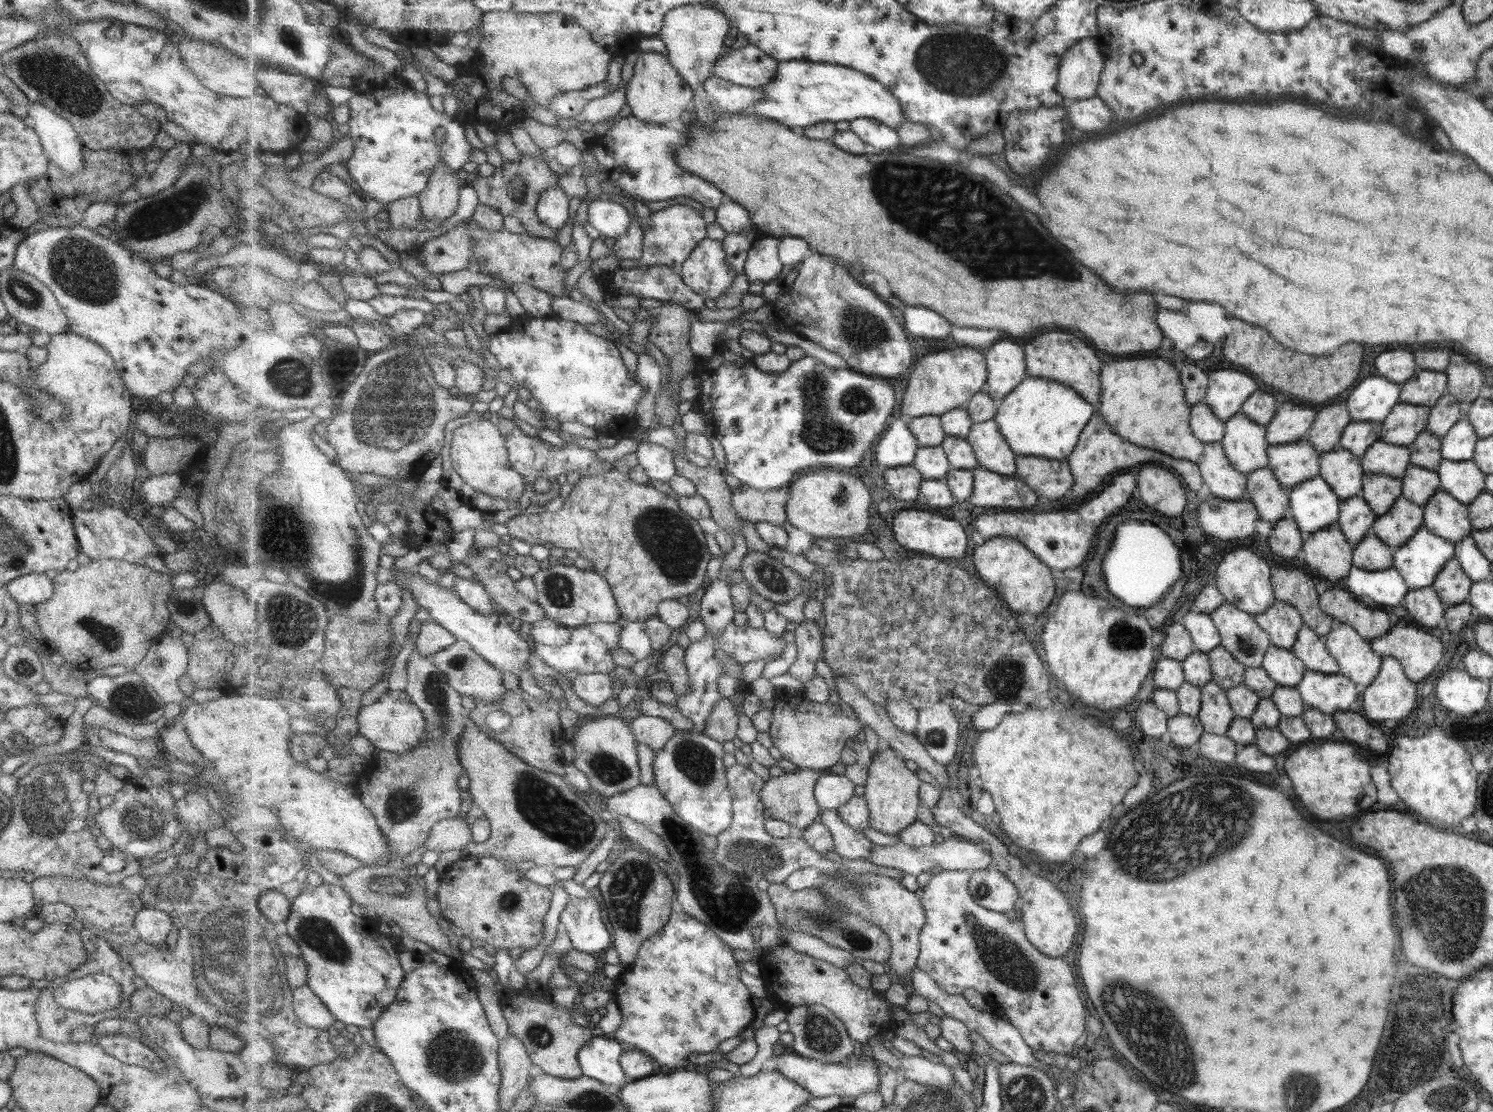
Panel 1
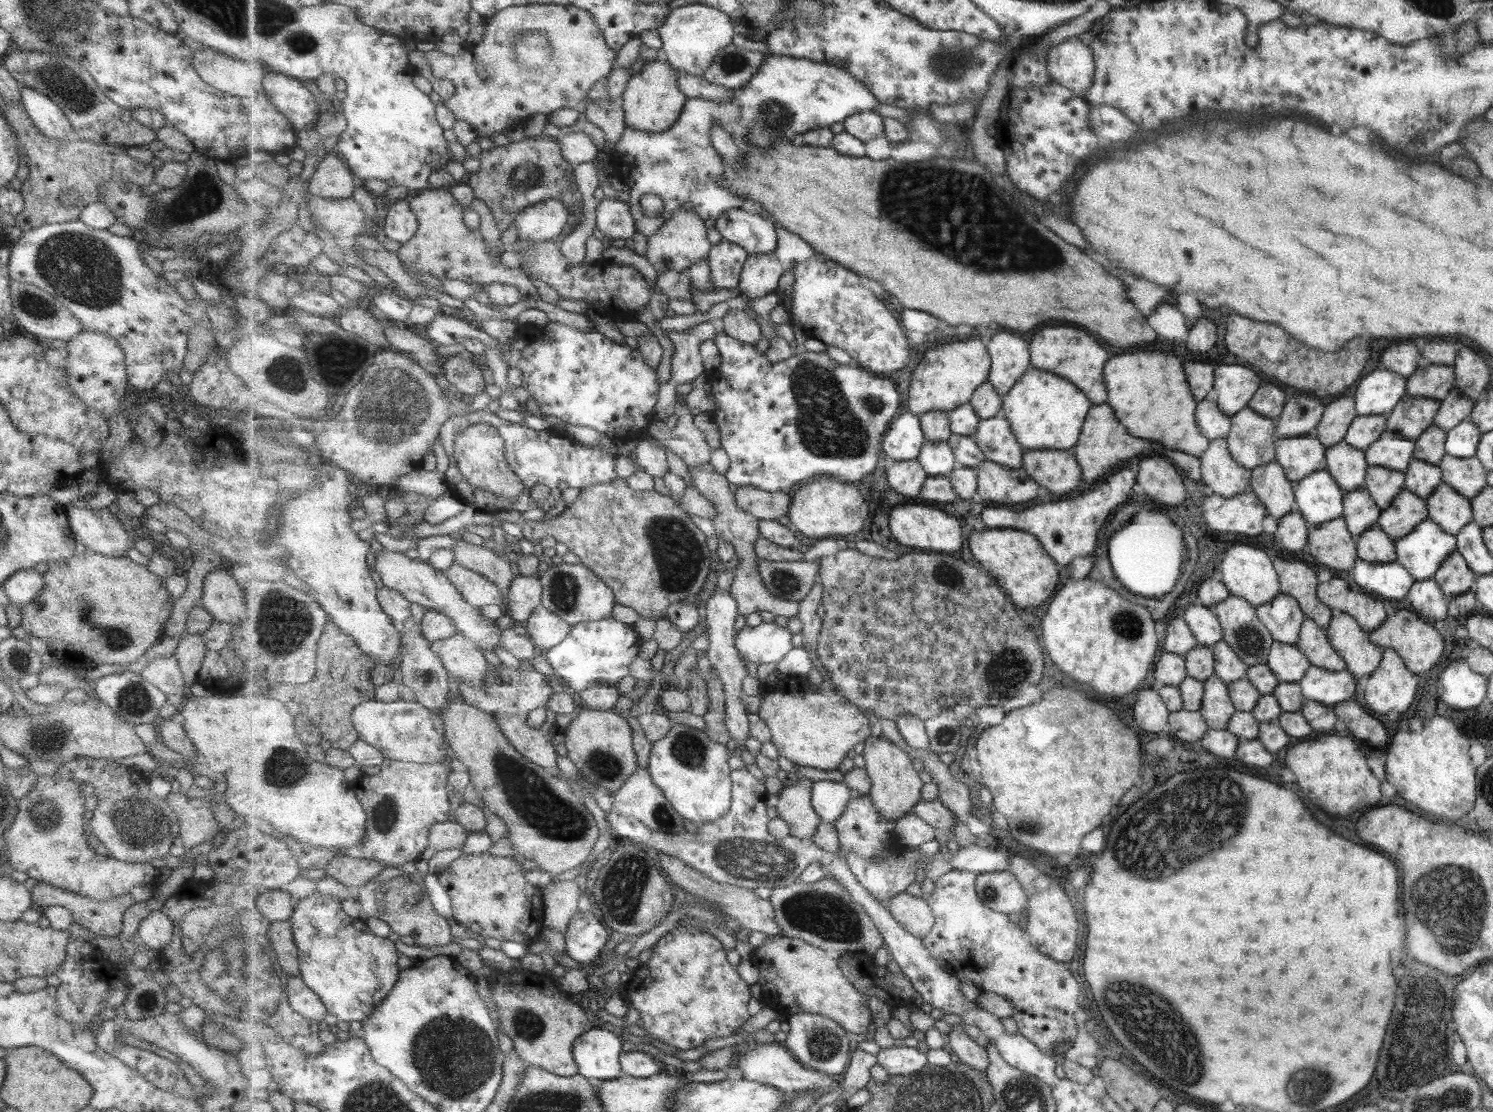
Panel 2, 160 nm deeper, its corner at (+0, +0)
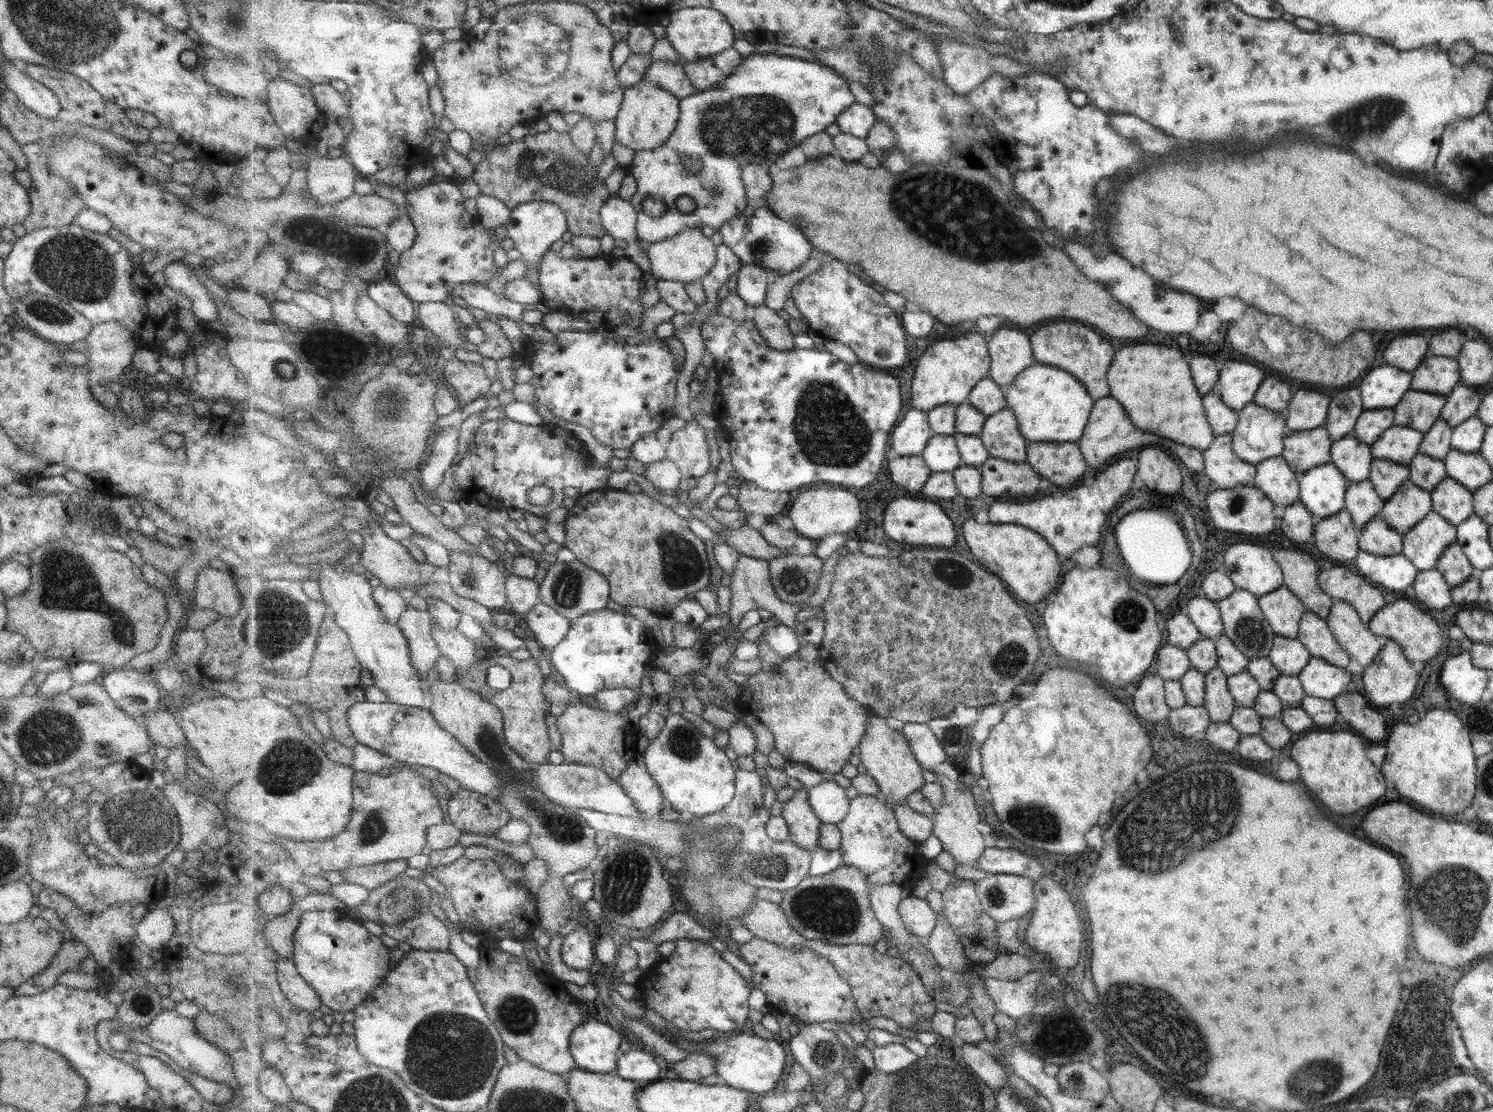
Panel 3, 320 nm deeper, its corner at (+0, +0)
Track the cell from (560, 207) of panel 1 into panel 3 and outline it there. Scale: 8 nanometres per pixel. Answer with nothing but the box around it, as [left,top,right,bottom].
[506,202,569,288]

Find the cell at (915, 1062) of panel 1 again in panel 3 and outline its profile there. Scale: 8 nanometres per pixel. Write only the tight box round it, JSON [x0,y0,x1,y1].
[872,1043,919,1076]

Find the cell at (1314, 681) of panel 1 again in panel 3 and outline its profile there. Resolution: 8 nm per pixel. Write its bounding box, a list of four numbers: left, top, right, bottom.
[1297,657,1349,700]

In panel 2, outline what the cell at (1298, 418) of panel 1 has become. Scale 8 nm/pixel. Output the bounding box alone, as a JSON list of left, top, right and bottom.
[1276,394,1324,438]

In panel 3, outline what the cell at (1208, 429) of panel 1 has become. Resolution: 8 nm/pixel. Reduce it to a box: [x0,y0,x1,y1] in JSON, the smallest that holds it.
[1202,391,1238,437]

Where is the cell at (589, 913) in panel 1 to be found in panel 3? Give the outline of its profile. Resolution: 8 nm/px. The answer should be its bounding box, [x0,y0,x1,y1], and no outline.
[562,923,597,970]

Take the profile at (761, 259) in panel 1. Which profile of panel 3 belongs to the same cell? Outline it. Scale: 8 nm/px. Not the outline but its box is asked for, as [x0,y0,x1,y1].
[738,265,774,309]

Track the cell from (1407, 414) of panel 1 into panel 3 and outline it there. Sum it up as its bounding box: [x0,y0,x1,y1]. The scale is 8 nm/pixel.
[1394,389,1446,433]

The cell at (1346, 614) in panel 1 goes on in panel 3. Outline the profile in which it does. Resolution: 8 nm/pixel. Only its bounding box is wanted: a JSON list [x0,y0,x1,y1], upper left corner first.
[1319,566,1383,622]

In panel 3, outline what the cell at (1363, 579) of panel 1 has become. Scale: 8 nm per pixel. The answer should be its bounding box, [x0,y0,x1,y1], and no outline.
[1353,549,1418,590]

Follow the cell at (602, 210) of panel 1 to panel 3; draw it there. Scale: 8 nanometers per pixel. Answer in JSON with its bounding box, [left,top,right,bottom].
[602,196,639,244]

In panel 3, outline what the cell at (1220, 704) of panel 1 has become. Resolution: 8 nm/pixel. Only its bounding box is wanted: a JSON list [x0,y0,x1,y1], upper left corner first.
[1204,666,1237,722]

